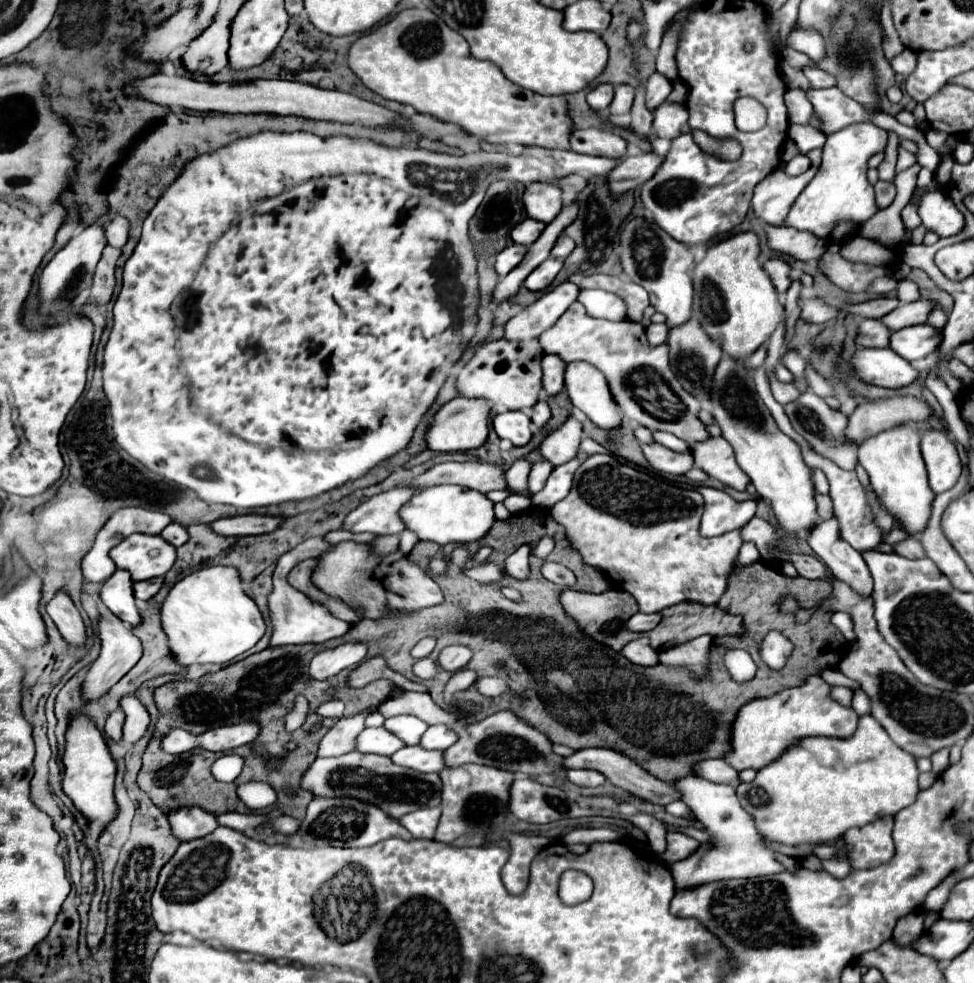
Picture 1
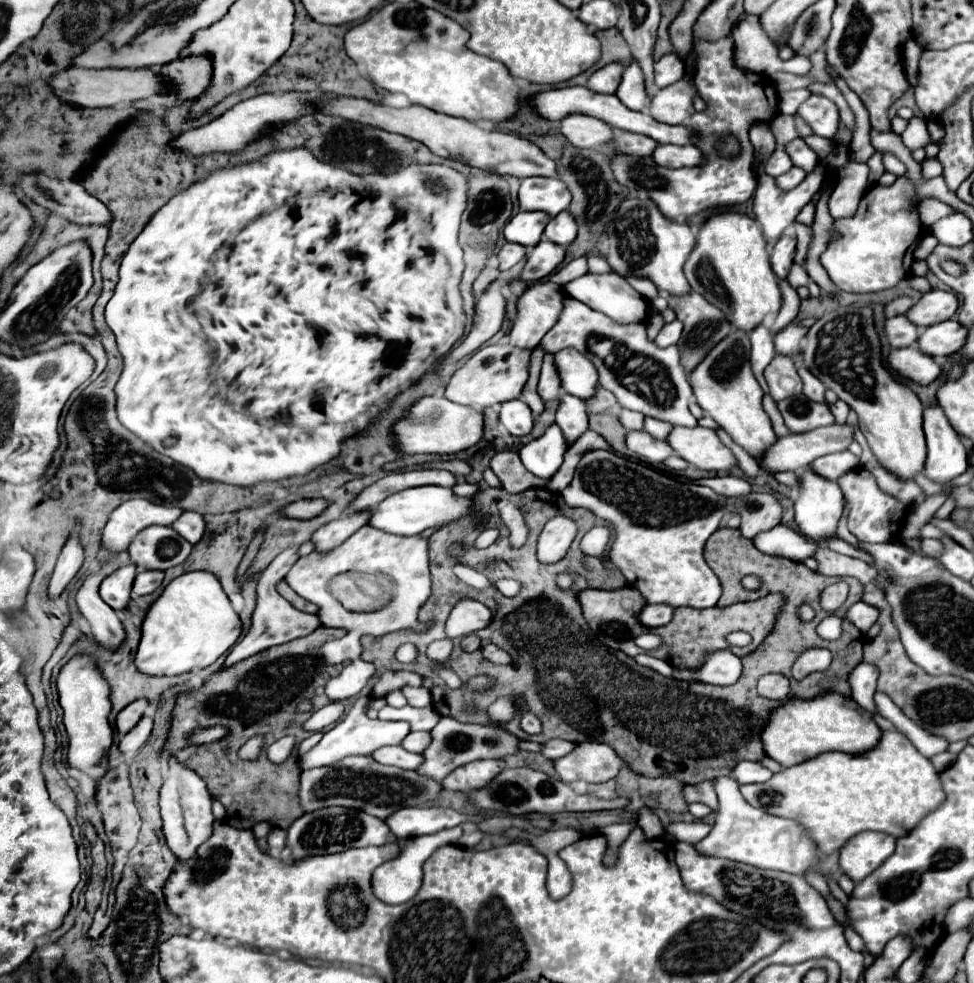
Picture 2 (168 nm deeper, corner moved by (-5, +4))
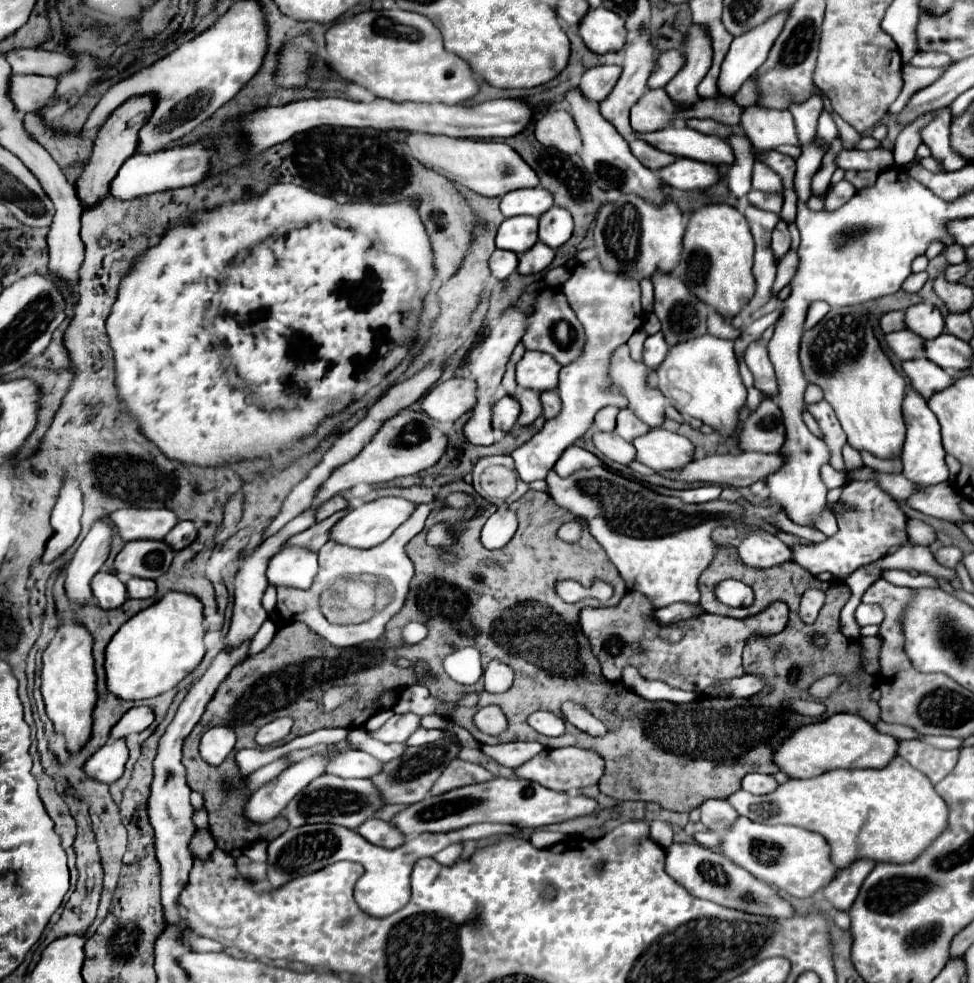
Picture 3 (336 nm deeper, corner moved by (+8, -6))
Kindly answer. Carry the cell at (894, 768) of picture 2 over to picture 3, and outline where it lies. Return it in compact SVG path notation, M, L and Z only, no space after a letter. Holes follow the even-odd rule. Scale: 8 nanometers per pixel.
M901 757L891 759L891 763L883 769L833 769L811 779L789 779L765 797L755 797L747 791L737 791L727 801L739 815L751 821L795 825L823 835L827 845L831 847L831 861L839 869L849 867L853 863L853 837L857 837L855 859L867 857L875 861L907 863L921 855L921 851L947 827L945 801L935 793L931 781Z

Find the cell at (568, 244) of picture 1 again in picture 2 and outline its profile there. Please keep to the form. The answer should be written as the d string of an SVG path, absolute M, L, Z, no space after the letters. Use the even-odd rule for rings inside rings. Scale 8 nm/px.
M562 211L558 217L552 217L544 231L546 239L564 247L576 239L576 233L578 233L578 225L574 217L570 217L570 211Z

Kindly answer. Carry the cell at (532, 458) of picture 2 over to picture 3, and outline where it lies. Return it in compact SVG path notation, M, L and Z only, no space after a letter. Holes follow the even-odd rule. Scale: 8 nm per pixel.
M597 259L589 263L579 263L571 271L571 277L561 287L561 291L567 297L567 303L575 311L577 319L583 323L589 341L585 345L581 359L561 369L561 383L557 387L557 393L563 401L563 411L557 415L557 419L547 421L543 429L537 435L533 435L531 441L527 441L525 445L517 447L511 453L511 457L515 459L515 471L525 483L545 479L547 473L553 469L555 461L561 457L561 453L593 425L597 411L601 411L607 405L619 409L625 407L625 399L621 399L621 395L617 395L617 391L609 387L607 363L609 363L609 355L619 345L627 343L629 337L637 329L641 329L645 319L639 303L639 283L635 279L625 279L621 275L601 271Z

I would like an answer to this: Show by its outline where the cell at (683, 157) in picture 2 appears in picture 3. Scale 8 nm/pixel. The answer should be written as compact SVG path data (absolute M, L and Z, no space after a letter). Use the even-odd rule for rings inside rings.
M679 157L671 165L663 167L659 171L659 177L663 183L681 191L703 191L705 187L711 187L717 181L717 167L703 161Z

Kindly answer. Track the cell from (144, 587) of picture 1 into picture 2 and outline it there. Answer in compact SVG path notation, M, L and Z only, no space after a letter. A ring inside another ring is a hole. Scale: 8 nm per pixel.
M142 571L136 575L132 591L136 595L148 595L160 587L162 579L164 579L164 571Z

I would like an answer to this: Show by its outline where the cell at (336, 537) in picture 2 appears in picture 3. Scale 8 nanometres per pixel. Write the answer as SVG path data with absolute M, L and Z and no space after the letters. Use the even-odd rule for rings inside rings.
M285 547L275 555L267 569L269 583L305 589L317 575L317 553L307 547Z

